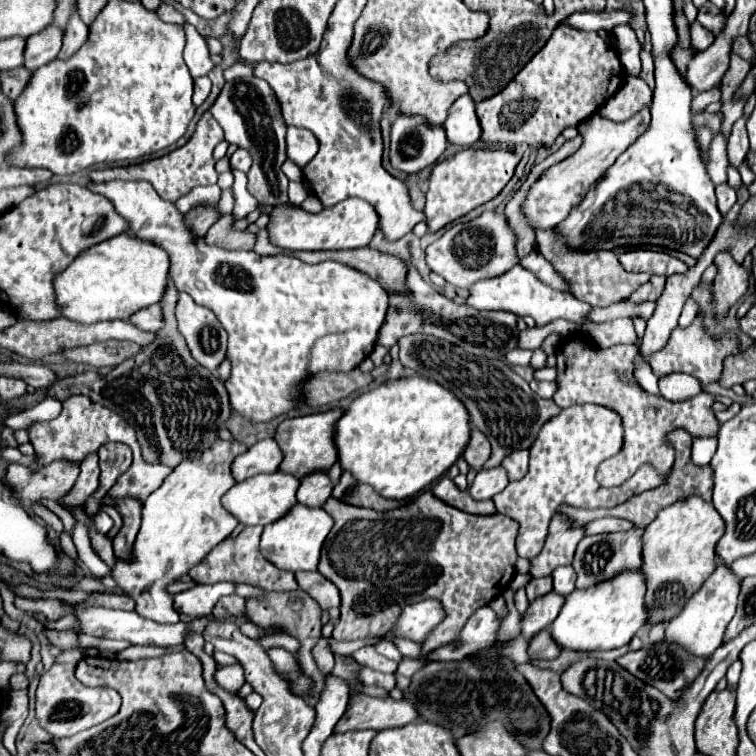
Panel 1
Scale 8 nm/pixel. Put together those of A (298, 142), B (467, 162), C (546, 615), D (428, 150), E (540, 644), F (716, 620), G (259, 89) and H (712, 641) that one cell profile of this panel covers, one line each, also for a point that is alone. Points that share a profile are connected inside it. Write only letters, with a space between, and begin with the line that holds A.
A
B
C
D
E
F H
G

